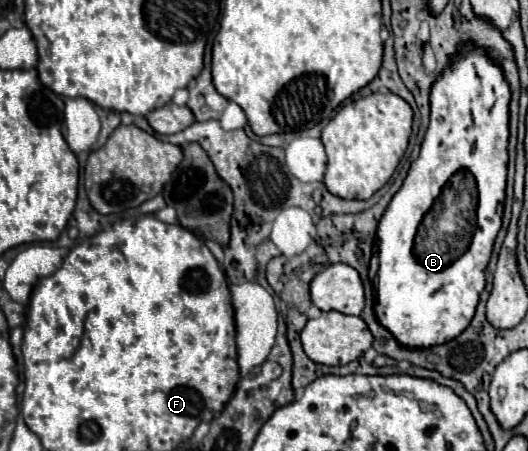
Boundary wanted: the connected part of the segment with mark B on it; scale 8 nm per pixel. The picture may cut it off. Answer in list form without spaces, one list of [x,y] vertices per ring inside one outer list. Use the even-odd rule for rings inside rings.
[[[470,43],[460,49],[460,53],[452,59],[452,65],[438,77],[430,91],[430,125],[420,155],[412,163],[400,191],[392,197],[378,223],[370,259],[370,281],[376,285],[374,315],[402,347],[420,349],[448,343],[448,339],[456,339],[456,335],[460,335],[460,331],[464,331],[464,327],[472,321],[480,291],[484,291],[486,285],[484,271],[492,255],[492,245],[502,225],[508,163],[508,101],[510,89],[502,69],[486,55],[484,49],[472,47]],[[458,171],[470,173],[476,181],[474,215],[454,215],[454,223],[438,225],[436,219],[428,219],[430,209],[440,197],[444,185]]]

